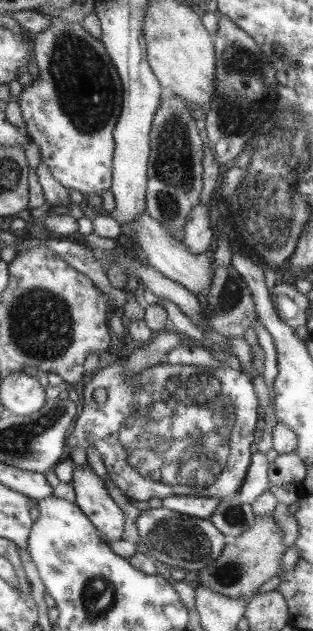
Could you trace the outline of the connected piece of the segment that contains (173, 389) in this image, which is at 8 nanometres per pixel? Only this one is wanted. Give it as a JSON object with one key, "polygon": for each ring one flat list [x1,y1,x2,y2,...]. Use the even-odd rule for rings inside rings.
{"polygon":[[120,340,122,346,120,347,120,354,114,358,114,360,108,364,103,364,100,370,85,384,82,392,81,405,82,410,74,421,72,432,65,439,65,449,68,451,68,455,72,453,73,449,80,447,80,449,86,449,86,447,94,447,102,459,102,463,106,469,107,477,109,480,127,497,130,501,136,504,146,503,149,499,154,497,158,499,164,499,169,495,187,495,187,496,204,496,224,498,228,494,236,494,238,487,244,479,246,468,250,463,250,443,254,441,252,435,254,435,254,427,256,427,256,421,258,421,258,402,256,396,254,396,254,390,252,390,252,377,258,376,253,364,253,354,250,356,252,374,244,374,240,365,238,370,235,371,229,367,228,363,218,363,218,368,198,368,195,366,186,365,168,365,164,362,158,363,158,365,152,365,148,369,142,369,140,373,133,375,131,380,125,381,124,367,121,366,121,361,128,356,131,345,129,342],[102,387,106,391,106,400,102,404,96,404,92,400,92,391]]}

